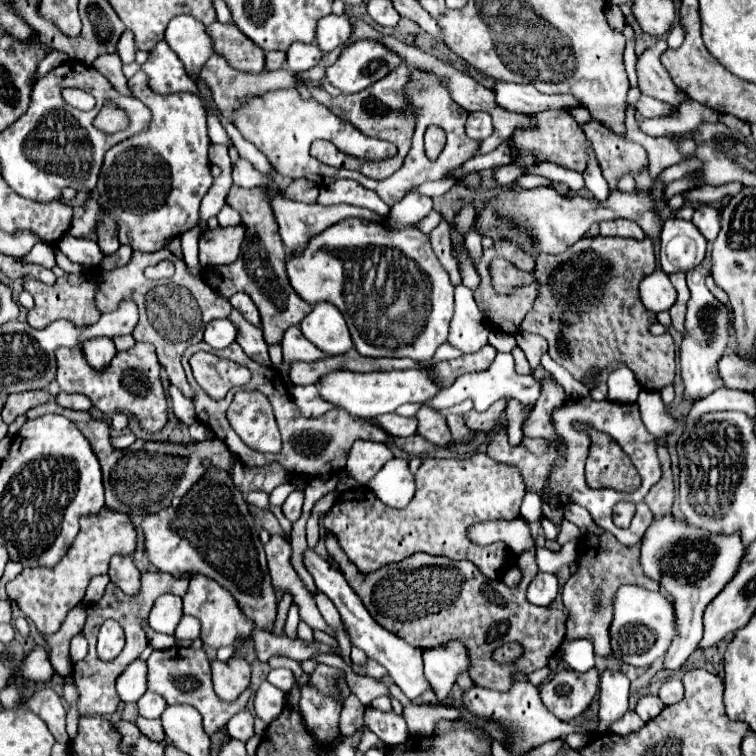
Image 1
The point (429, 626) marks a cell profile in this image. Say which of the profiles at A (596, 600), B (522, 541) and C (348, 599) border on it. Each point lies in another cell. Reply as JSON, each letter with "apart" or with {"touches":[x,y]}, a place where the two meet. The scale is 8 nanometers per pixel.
{"A":{"touches":[565,627]},"B":{"touches":[526,549]},"C":{"touches":[373,616]}}

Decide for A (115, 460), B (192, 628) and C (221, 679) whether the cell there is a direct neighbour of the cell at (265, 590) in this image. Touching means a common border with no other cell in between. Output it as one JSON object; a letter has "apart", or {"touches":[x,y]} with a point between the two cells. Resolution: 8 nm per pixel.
{"A":{"touches":[204,471]},"B":"apart","C":"apart"}

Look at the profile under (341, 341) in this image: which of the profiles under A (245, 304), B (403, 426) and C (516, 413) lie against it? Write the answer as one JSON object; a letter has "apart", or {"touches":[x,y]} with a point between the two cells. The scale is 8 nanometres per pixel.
{"A":"apart","B":"apart","C":"apart"}

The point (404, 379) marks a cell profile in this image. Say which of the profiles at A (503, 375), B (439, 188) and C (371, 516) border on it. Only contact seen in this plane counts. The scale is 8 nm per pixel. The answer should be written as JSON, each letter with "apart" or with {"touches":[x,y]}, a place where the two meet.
{"A":{"touches":[434,395]},"B":"apart","C":"apart"}

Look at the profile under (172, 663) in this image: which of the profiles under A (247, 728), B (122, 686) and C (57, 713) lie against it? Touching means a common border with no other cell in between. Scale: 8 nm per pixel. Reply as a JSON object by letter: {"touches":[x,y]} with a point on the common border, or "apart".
{"A":{"touches":[234,715]},"B":{"touches":[146,675]},"C":"apart"}

